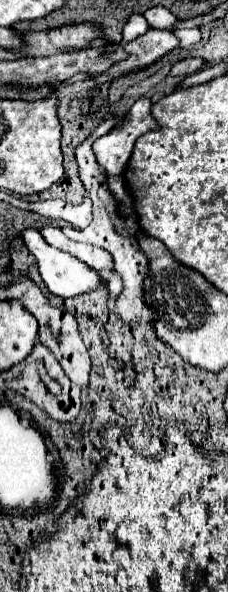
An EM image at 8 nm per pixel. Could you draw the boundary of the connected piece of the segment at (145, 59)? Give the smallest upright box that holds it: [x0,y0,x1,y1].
[109,28,179,76]

